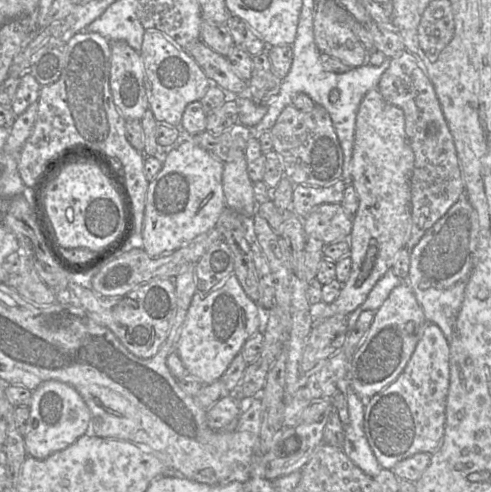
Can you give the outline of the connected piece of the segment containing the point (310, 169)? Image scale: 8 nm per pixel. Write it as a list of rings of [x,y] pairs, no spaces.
[[[320,105],[309,112],[286,106],[270,129],[275,151],[280,159],[283,175],[297,185],[326,187],[341,179],[343,152],[329,113]]]

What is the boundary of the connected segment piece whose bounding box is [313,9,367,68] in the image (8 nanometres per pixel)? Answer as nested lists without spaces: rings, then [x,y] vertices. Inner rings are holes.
[[[317,9],[314,12],[313,27],[315,44],[323,56],[339,59],[350,68],[364,64],[367,50],[352,30]]]

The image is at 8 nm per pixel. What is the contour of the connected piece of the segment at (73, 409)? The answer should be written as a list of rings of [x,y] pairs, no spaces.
[[[56,380],[43,382],[33,391],[29,409],[29,430],[24,436],[25,448],[29,457],[39,460],[46,459],[52,454],[68,448],[85,434],[91,434],[90,410],[79,392],[67,383]]]

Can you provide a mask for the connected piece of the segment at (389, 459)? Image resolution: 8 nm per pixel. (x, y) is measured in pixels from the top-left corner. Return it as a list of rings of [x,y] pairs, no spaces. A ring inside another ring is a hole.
[[[429,322],[403,372],[393,383],[366,400],[364,432],[382,468],[391,470],[408,457],[420,452],[432,455],[441,447],[446,425],[449,384],[450,343],[439,326]]]

